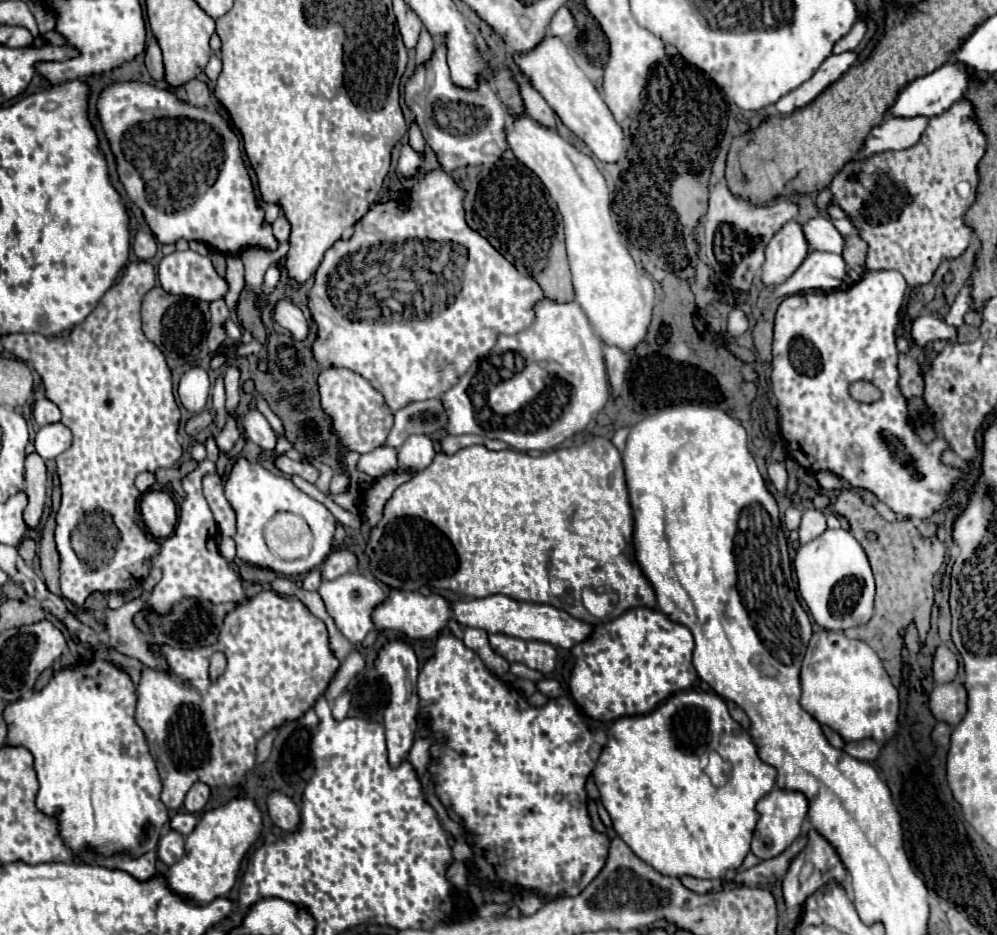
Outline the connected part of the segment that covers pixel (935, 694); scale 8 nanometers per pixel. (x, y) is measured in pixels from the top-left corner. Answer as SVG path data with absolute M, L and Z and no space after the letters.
M954 680L948 684L938 684L930 694L930 710L938 720L956 726L966 714L968 692L962 680Z

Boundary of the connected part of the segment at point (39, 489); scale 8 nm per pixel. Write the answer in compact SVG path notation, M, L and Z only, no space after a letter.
M36 452L26 456L26 494L28 508L24 510L24 520L28 528L38 528L46 502L46 466Z

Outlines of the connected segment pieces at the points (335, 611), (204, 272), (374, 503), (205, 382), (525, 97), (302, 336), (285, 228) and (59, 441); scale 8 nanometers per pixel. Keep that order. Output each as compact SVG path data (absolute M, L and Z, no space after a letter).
M350 572L344 576L338 576L336 580L322 580L318 594L322 596L328 614L334 618L338 630L344 634L346 640L350 640L350 644L360 644L366 634L374 628L370 614L374 610L376 604L380 604L382 600L386 600L384 590L370 578L362 576L360 572Z
M176 250L164 256L158 266L158 280L168 294L206 302L224 298L228 290L228 282L216 274L210 256L200 256L192 250Z
M392 472L392 474L378 478L376 482L372 482L372 486L364 492L362 516L366 518L366 522L372 528L374 528L374 524L378 524L378 520L382 520L382 508L386 506L386 500L390 500L394 490L400 484L404 484L406 480L410 480L408 472Z
M200 366L186 370L178 384L178 396L180 396L182 406L188 412L192 412L192 414L202 412L206 408L206 402L210 396L210 380L208 380L206 370L202 370Z
M520 72L520 76L518 76L518 90L520 90L522 102L524 102L526 114L528 114L532 120L536 120L538 124L552 128L552 126L554 126L554 110L546 104L546 100L542 98L542 94L532 88L530 80L526 80L526 76L524 76L522 72Z
M280 302L276 306L276 310L274 310L274 320L280 326L288 328L292 332L294 340L298 340L298 342L306 340L308 334L310 334L310 322L308 322L308 318L304 316L304 312L296 304Z
M280 214L280 216L274 220L272 228L274 228L274 236L276 236L276 238L280 240L280 244L284 246L284 244L288 242L288 238L290 238L290 222L286 220L286 216Z
M48 424L48 426L42 426L38 432L36 432L36 438L34 438L34 446L36 446L36 452L44 458L44 460L50 460L50 458L56 458L58 454L62 454L64 450L68 450L68 446L72 444L72 434L70 430L64 426L64 424Z

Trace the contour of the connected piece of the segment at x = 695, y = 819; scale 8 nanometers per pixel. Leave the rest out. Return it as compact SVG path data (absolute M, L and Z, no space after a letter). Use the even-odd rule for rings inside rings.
M696 690L676 692L650 714L618 718L608 730L608 744L592 774L616 834L640 860L666 876L694 876L706 880L718 880L728 870L742 866L758 822L756 804L776 782L776 770L760 760L758 746L752 736L732 720L726 702L714 692ZM712 750L732 764L728 782L718 788L712 786L704 772L708 752Z

